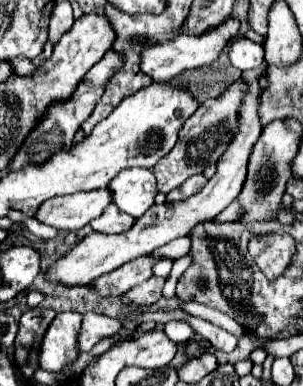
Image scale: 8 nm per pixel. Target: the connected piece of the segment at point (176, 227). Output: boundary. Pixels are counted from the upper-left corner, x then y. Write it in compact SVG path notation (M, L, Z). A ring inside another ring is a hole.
M263 62L259 68L247 70L241 74L241 80L245 82L247 90L243 96L243 104L239 108L239 132L235 132L235 140L231 140L231 146L227 146L227 152L223 152L223 156L217 162L217 174L207 182L207 186L191 196L185 202L179 204L157 204L151 206L149 212L145 212L145 216L141 216L139 220L135 220L135 224L123 232L123 234L97 234L91 232L89 236L85 236L81 242L77 242L67 254L63 254L59 260L55 260L45 276L49 282L57 282L63 286L85 286L91 280L117 270L119 266L123 266L129 260L135 260L137 256L143 254L151 254L155 248L167 244L169 240L175 240L179 236L187 236L187 232L191 232L191 228L203 220L213 220L219 212L223 212L241 192L245 176L247 176L247 162L251 156L251 150L255 146L255 142L261 136L261 122L259 122L259 96L261 96L261 86L259 80L265 76L267 70L267 62Z

